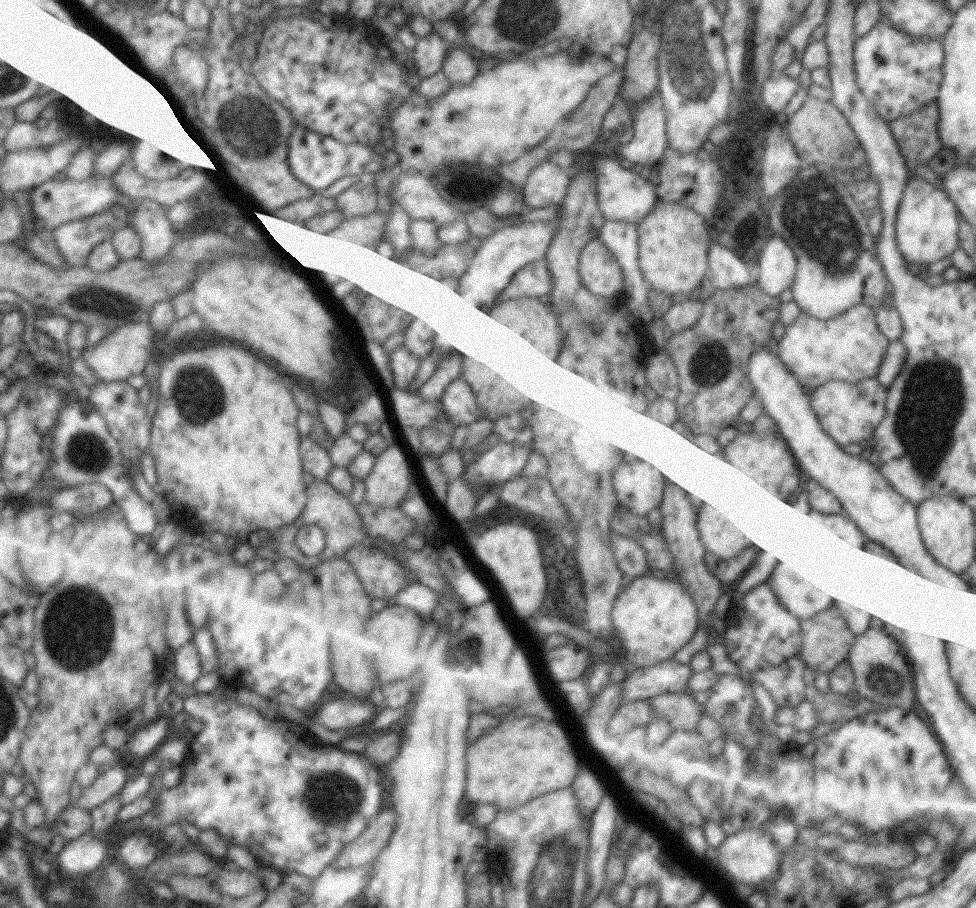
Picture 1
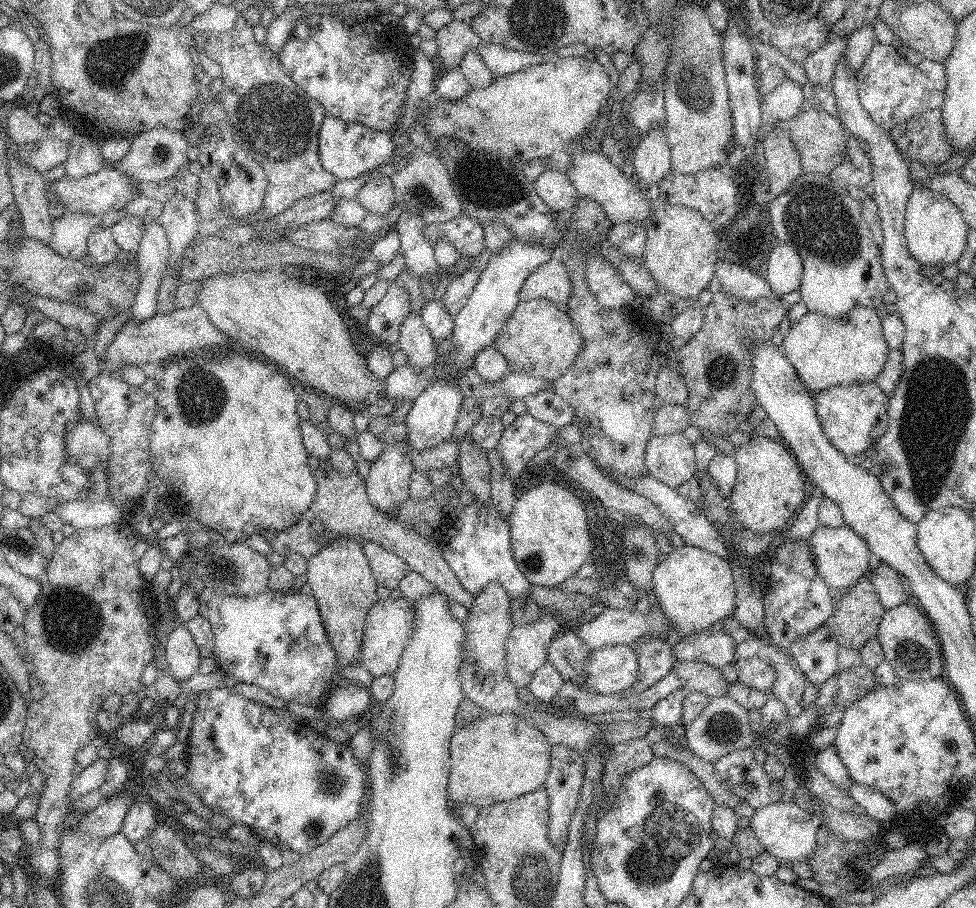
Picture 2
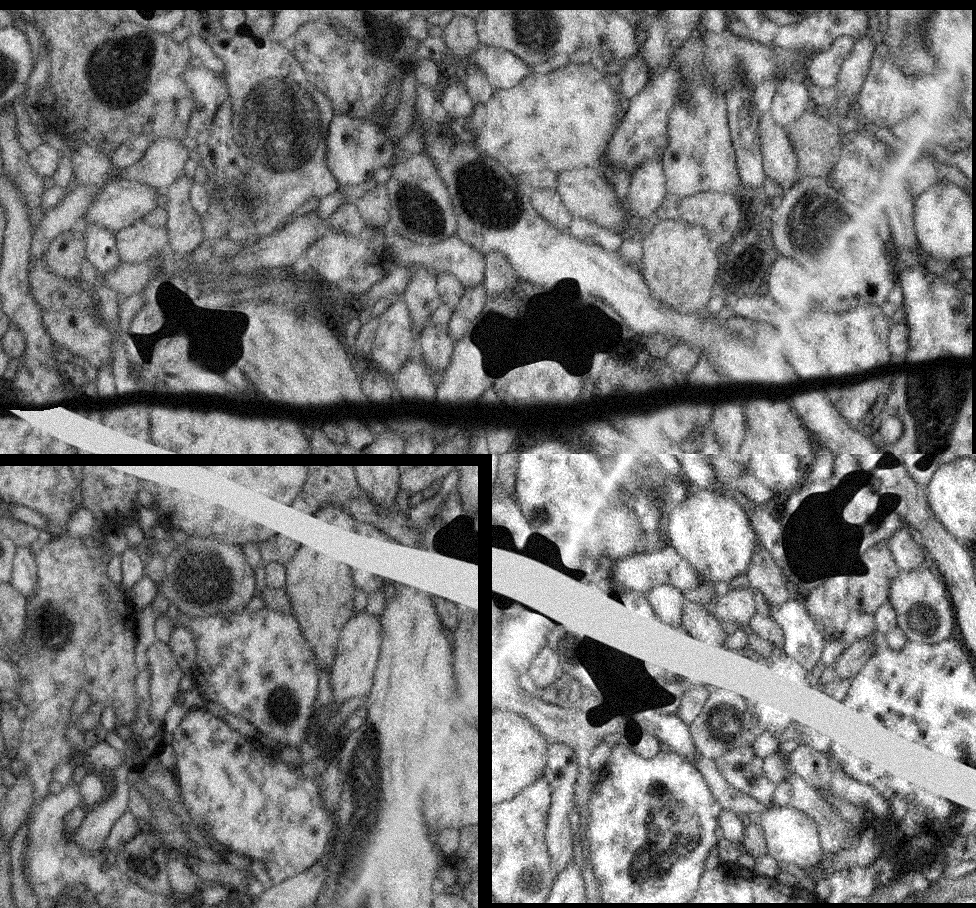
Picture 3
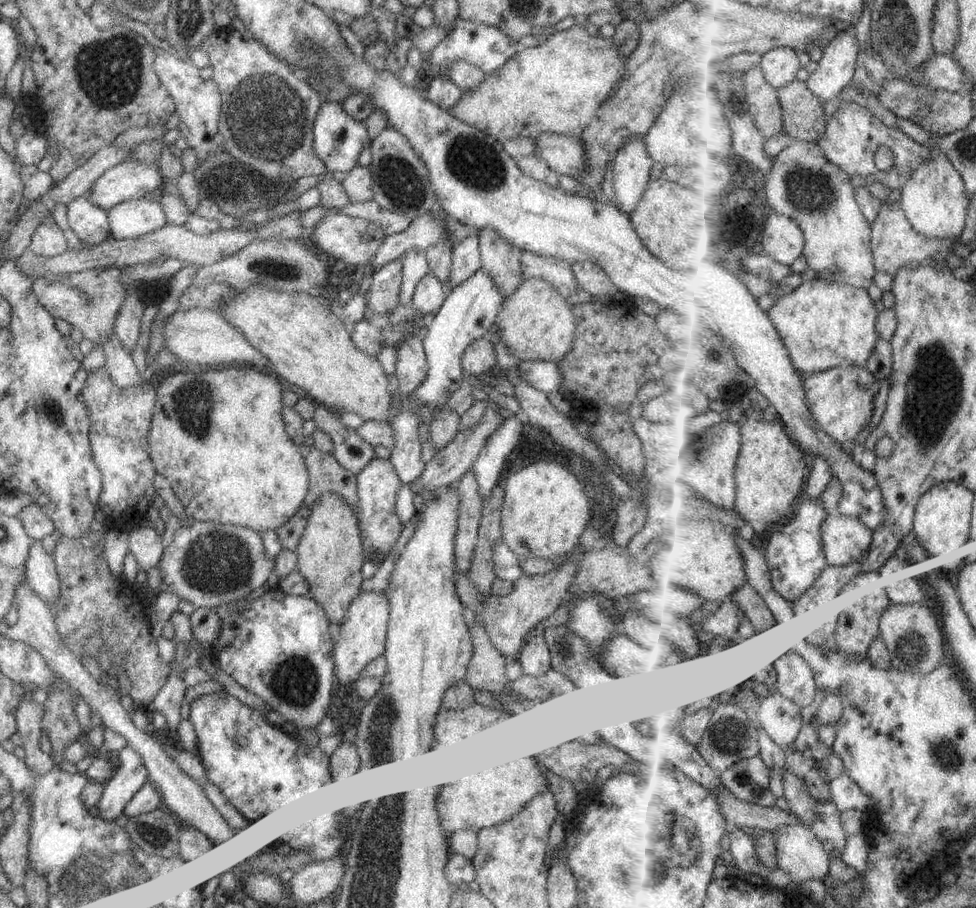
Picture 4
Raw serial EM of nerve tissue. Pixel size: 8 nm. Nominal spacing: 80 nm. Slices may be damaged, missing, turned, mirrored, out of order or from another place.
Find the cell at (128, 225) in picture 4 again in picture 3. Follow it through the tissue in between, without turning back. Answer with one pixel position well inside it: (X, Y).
(137, 244)

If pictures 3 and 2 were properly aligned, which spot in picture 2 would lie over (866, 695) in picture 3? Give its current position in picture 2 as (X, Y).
(853, 728)

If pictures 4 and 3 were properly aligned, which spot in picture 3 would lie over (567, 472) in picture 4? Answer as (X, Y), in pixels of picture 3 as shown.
(574, 447)

